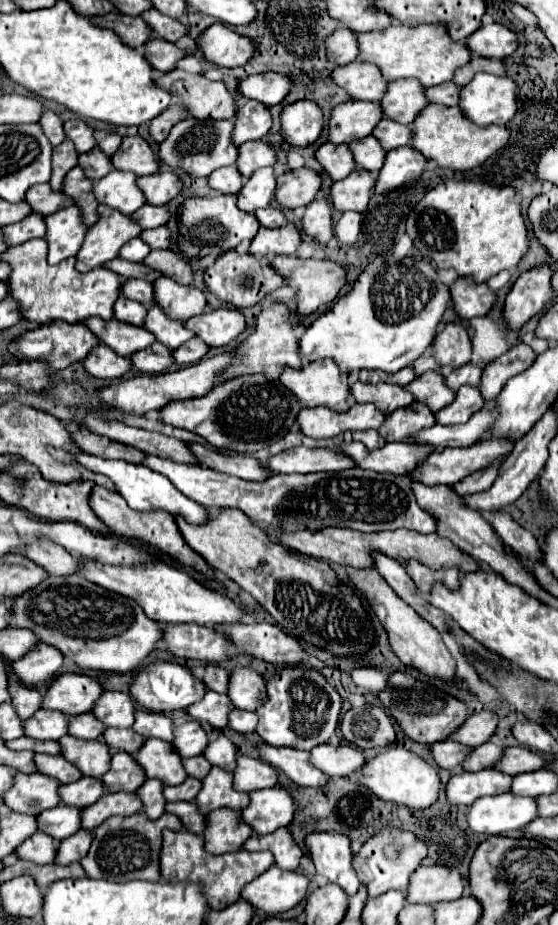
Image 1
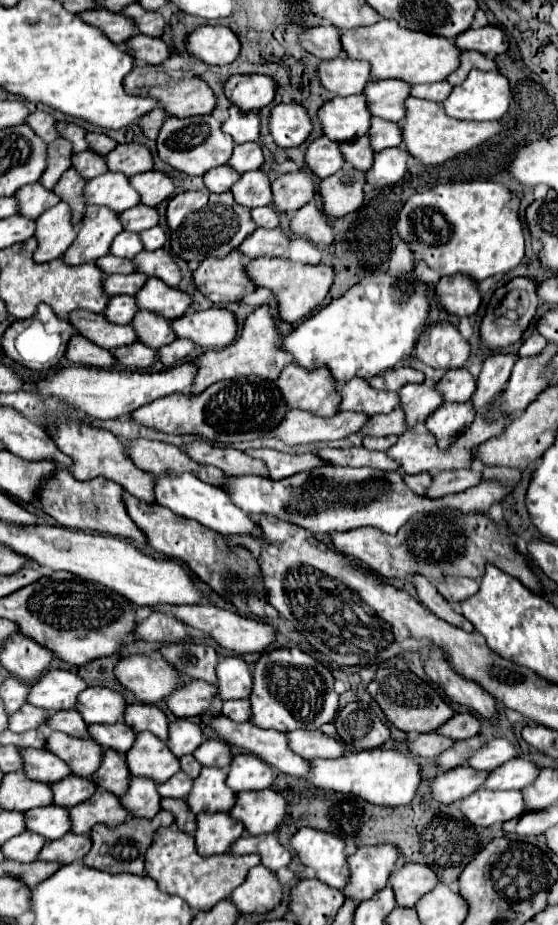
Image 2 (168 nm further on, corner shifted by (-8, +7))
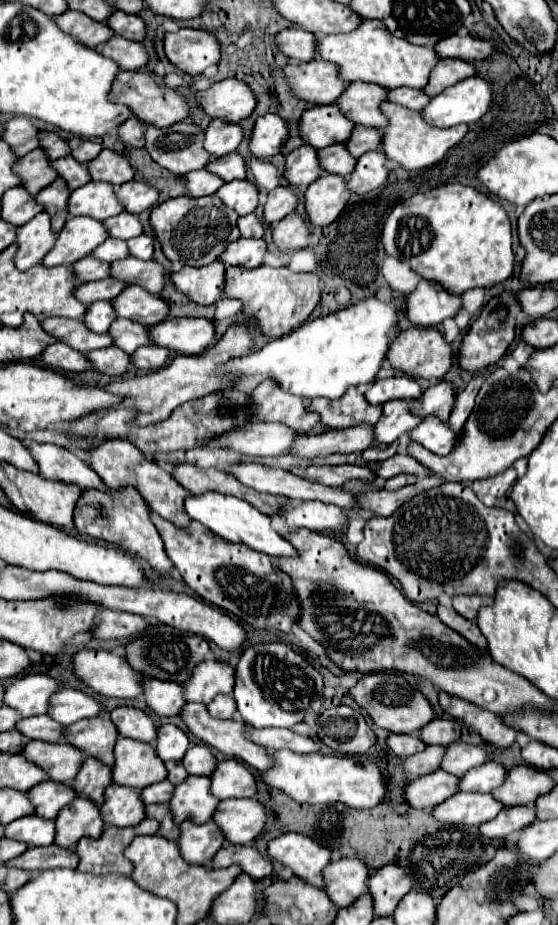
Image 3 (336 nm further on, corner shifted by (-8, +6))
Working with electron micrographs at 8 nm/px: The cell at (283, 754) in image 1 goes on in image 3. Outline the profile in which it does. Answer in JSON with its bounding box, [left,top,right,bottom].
[180,702,272,770]

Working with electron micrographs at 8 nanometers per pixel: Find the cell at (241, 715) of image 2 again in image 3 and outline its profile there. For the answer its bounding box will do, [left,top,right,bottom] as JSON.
[208,694,236,718]

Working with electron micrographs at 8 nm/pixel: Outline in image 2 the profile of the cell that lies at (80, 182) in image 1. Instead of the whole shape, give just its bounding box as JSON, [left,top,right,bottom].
[54,167,86,225]

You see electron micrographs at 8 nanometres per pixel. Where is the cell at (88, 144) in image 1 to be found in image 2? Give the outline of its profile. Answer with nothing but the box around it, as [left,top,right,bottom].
[56,121,88,153]

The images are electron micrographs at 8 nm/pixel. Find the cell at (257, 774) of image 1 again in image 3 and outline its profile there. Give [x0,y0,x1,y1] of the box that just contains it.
[210,760,256,800]

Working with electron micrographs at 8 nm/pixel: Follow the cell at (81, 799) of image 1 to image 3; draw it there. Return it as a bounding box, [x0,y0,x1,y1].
[26,780,76,820]

